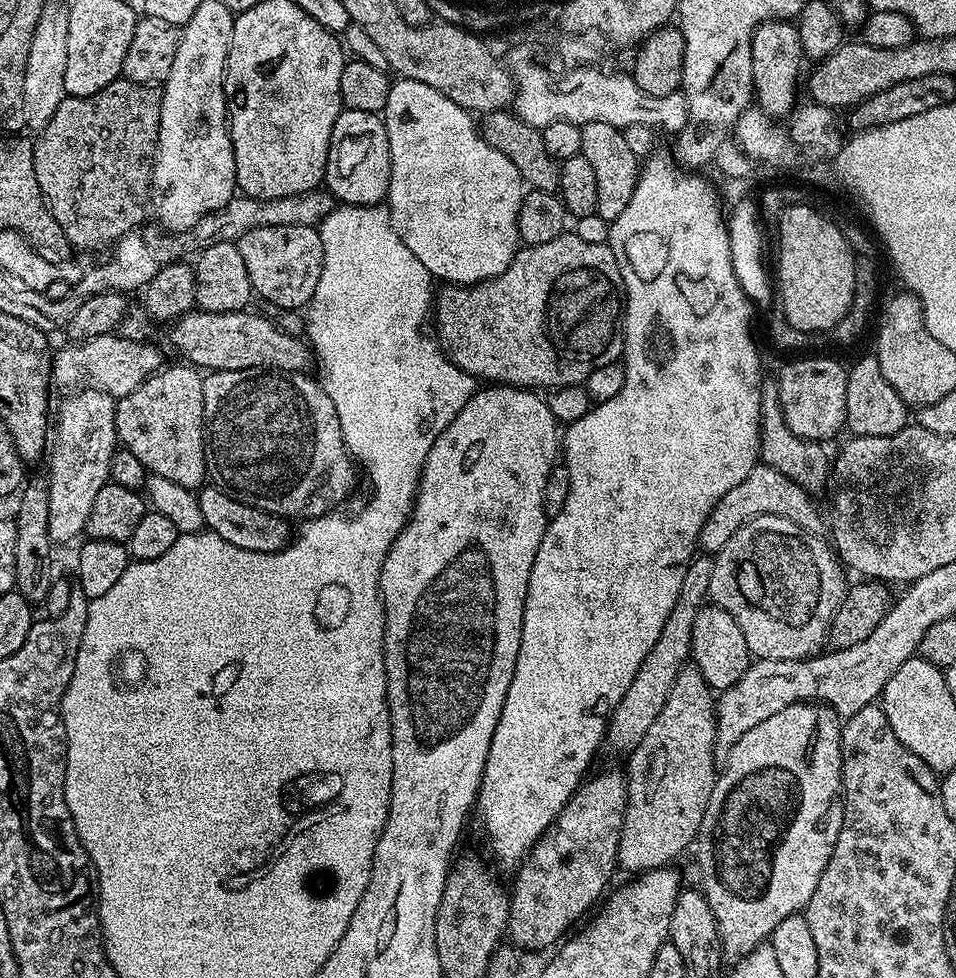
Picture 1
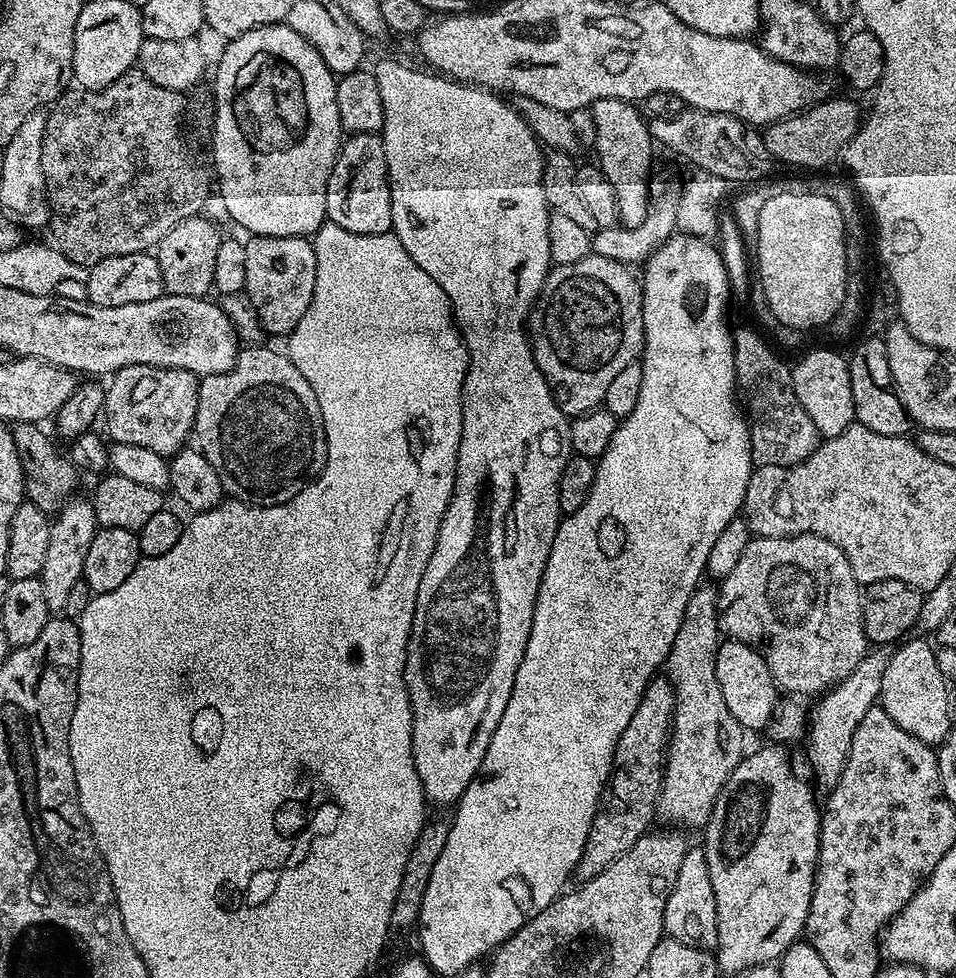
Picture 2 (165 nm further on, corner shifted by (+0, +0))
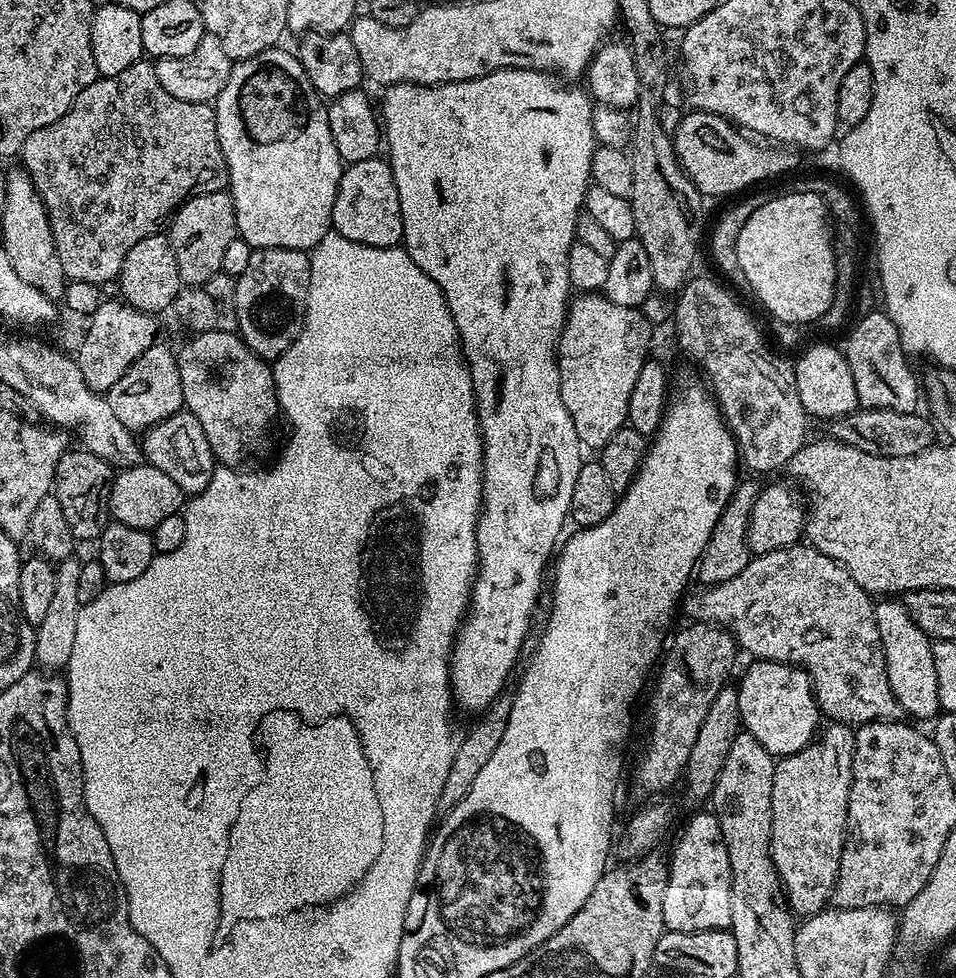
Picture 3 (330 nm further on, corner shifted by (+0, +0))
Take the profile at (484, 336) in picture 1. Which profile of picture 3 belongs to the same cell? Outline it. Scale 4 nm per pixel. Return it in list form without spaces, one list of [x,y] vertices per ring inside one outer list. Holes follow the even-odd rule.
[[[580,294],[569,303],[568,315],[564,318],[564,328],[561,330],[560,340],[556,344],[556,361],[558,362],[560,389],[562,390],[562,406],[566,406],[567,412],[570,413],[570,422],[574,422],[574,430],[585,449],[593,448],[593,450],[599,450],[604,448],[606,442],[610,442],[610,438],[614,438],[614,434],[618,434],[618,430],[627,425],[630,393],[634,390],[634,382],[638,378],[638,370],[642,370],[642,366],[650,358],[648,347],[652,344],[652,331],[654,331],[654,325],[644,316],[639,307],[631,308],[630,306],[615,305],[603,294]]]

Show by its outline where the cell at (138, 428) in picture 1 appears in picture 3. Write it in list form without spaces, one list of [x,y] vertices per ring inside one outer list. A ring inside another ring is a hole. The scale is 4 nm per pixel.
[[[163,342],[151,344],[133,362],[130,370],[126,370],[126,374],[122,374],[118,382],[114,382],[114,386],[106,395],[110,402],[110,410],[114,410],[118,422],[132,429],[133,433],[143,433],[158,422],[170,418],[175,412],[184,408],[182,378],[178,374],[176,352],[168,349]]]

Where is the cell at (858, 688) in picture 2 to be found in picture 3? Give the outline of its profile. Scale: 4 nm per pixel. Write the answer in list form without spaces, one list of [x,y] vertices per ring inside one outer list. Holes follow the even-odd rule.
[[[829,723],[823,731],[819,733],[817,739],[807,744],[802,750],[798,750],[789,756],[781,756],[776,760],[774,770],[774,790],[772,791],[772,861],[776,867],[776,873],[780,875],[780,886],[782,895],[787,907],[791,909],[797,917],[807,918],[823,912],[826,905],[832,898],[832,887],[836,885],[838,878],[838,866],[842,858],[844,849],[844,833],[848,830],[848,799],[850,798],[850,786],[852,785],[852,767],[854,766],[854,746],[856,745],[855,731],[849,725]]]

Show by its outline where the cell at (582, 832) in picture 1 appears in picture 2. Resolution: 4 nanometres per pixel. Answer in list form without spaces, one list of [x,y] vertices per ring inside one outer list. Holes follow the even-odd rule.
[[[657,675],[640,695],[634,718],[630,718],[626,730],[622,730],[622,738],[618,738],[612,759],[612,775],[604,786],[584,853],[576,866],[574,876],[577,881],[583,882],[594,878],[594,874],[602,874],[614,858],[626,854],[626,850],[630,850],[630,846],[634,846],[634,842],[638,842],[638,838],[645,836],[653,827],[675,709],[676,692],[672,689],[672,681],[667,675]]]

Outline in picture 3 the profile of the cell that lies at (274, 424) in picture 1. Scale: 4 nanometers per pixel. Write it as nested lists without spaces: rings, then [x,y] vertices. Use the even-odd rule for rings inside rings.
[[[197,332],[193,340],[185,342],[176,352],[178,374],[182,378],[182,394],[184,408],[191,412],[198,422],[202,422],[202,430],[206,434],[206,442],[210,442],[213,457],[224,466],[240,466],[247,456],[256,452],[256,447],[264,440],[272,419],[278,416],[276,398],[276,380],[272,377],[269,361],[263,360],[242,337],[233,332]]]

